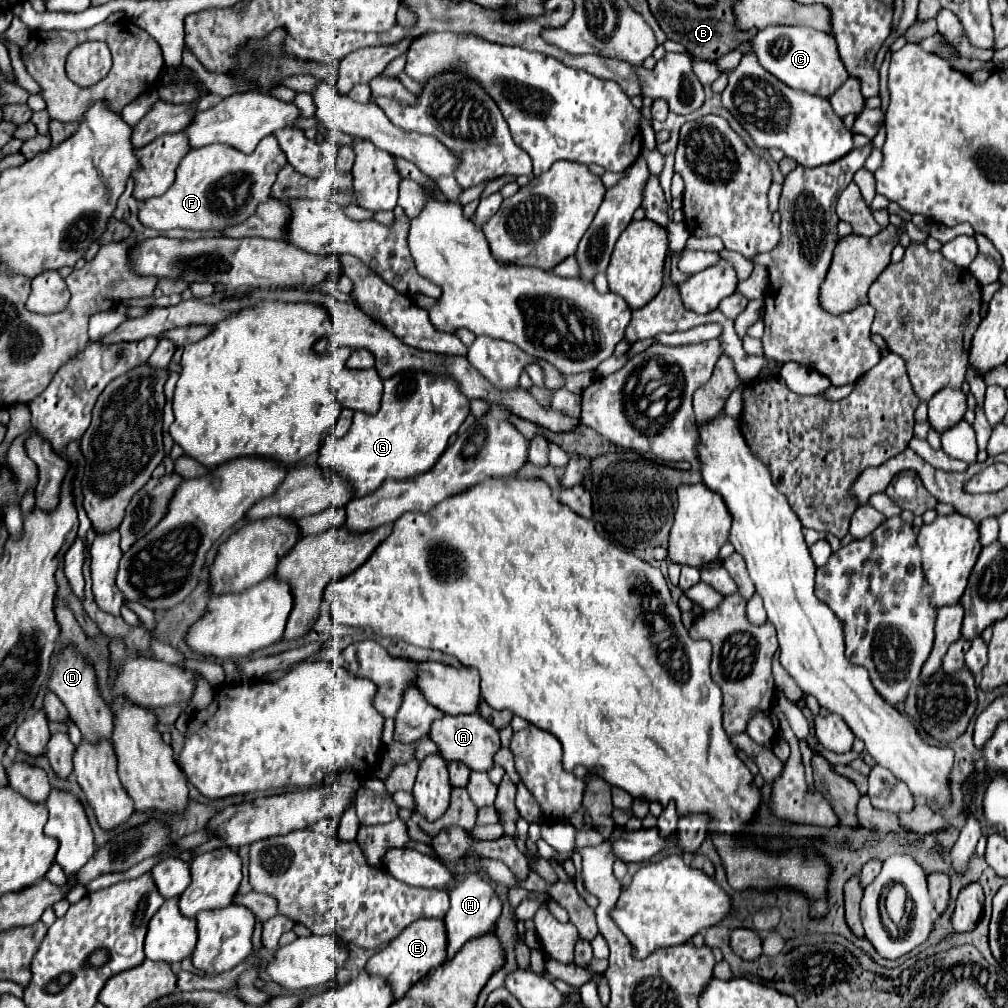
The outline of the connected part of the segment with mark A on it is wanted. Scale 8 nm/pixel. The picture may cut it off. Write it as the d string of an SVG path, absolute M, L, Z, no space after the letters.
M478 712L474 714L458 714L458 716L442 716L440 720L434 720L430 738L438 744L442 758L448 760L460 760L460 762L448 762L450 772L450 784L452 786L466 786L470 778L470 770L490 770L494 766L494 754L500 750L500 734L498 730L488 724Z

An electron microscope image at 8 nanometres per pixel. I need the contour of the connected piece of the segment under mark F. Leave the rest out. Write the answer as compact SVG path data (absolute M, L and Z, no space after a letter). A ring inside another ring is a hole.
M266 136L252 154L244 154L228 144L212 144L190 150L176 170L176 182L166 194L150 198L140 208L140 222L148 228L166 232L172 228L220 232L228 224L244 222L258 204L272 198L276 174L286 164L286 156L276 136Z

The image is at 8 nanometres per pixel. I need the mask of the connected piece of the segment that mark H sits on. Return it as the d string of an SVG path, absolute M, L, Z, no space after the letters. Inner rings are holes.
M470 874L464 882L456 884L450 890L450 910L444 916L444 926L446 926L446 936L448 936L446 960L452 960L454 954L464 946L464 942L492 932L500 916L500 910L502 910L502 904L498 896L494 894L492 886L486 880L482 880L478 874Z

